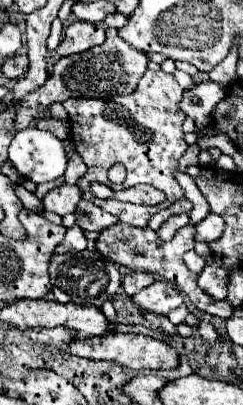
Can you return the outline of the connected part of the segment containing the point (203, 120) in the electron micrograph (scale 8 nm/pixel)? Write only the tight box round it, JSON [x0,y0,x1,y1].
[180,81,226,127]

